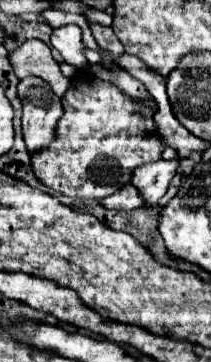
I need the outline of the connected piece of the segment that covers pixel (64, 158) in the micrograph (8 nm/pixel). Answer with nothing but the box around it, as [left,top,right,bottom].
[32,71,166,199]

